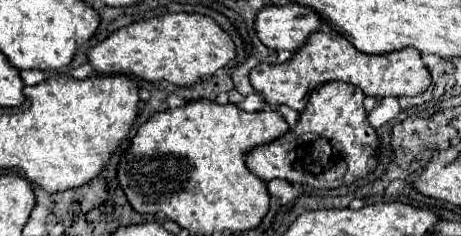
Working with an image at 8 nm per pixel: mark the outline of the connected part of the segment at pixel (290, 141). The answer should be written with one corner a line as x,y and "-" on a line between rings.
337,81
317,87
295,129
247,155
249,171
263,181
285,179
317,189
337,189
367,177
379,165
379,137
367,121
363,99
363,91
349,83

